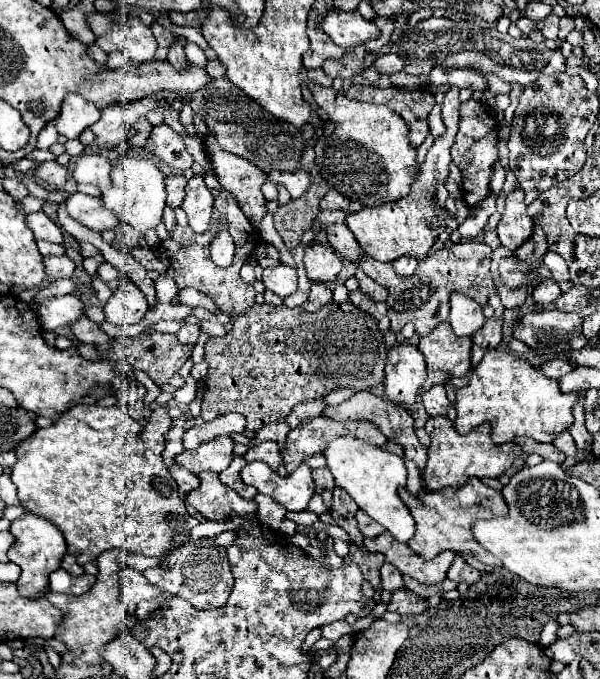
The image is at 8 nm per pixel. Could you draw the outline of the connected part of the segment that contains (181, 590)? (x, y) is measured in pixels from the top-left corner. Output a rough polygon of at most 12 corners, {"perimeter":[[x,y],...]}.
{"perimeter":[[186,543],[142,573],[196,609],[224,607],[226,547]]}

